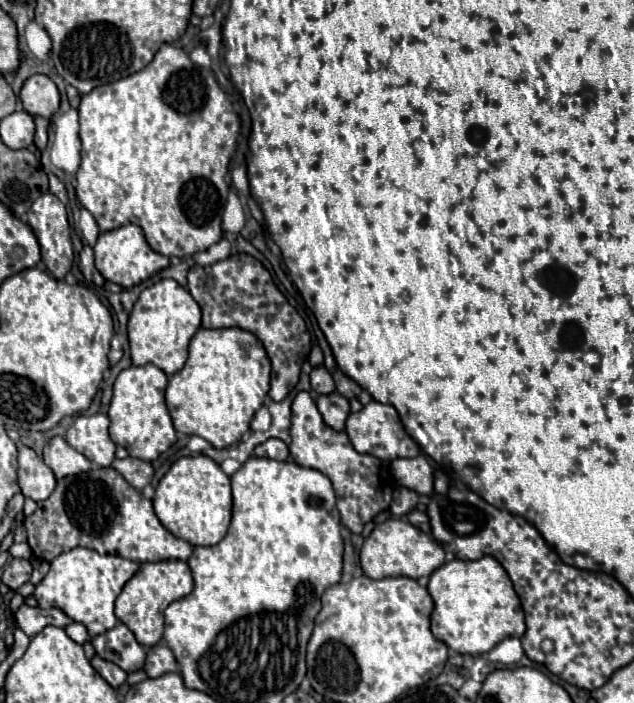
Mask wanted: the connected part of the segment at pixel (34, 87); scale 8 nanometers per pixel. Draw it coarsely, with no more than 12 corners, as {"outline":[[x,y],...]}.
{"outline":[[45,74],[23,82],[21,102],[31,116],[51,118],[59,90]]}

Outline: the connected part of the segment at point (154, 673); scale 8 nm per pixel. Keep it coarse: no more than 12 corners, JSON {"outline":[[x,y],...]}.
{"outline":[[157,644],[147,652],[145,672],[159,678],[179,672],[167,646]]}

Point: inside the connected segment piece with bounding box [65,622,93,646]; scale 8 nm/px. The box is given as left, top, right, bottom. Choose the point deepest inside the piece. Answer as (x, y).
(78, 632)

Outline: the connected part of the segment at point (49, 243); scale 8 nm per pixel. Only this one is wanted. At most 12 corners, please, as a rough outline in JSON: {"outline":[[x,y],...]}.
{"outline":[[47,192],[25,220],[47,270],[59,280],[73,264],[65,204]]}

